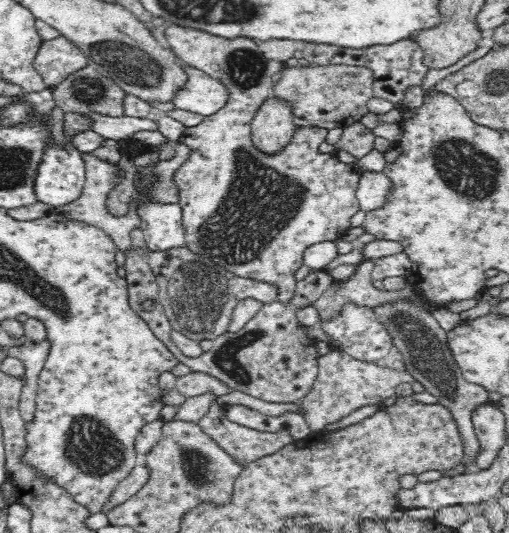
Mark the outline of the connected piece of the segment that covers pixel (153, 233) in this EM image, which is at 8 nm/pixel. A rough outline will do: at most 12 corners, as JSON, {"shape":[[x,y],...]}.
{"shape":[[144,201],[140,229],[152,251],[186,246],[181,207]]}

